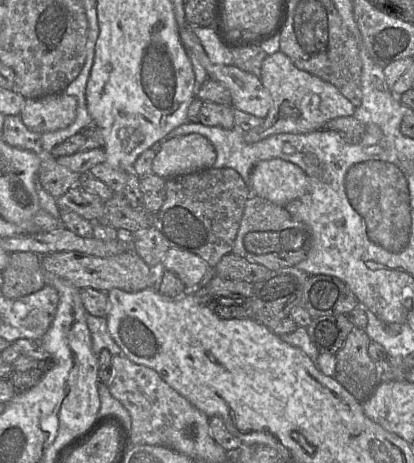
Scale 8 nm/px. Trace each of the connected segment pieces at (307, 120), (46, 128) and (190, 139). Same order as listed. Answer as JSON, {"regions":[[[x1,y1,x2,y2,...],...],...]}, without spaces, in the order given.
{"regions":[[[280,50,264,59,260,79,272,97,272,106,260,126,244,133,244,140,249,144,274,134,317,131,334,118,353,116,356,109,333,84,298,69]],[[60,92,26,99,19,117,29,130,43,134,68,127,74,122,76,112,77,99]],[[191,133,177,136,167,140,156,152,152,171,167,180,211,168,216,157,214,146,203,135]]]}

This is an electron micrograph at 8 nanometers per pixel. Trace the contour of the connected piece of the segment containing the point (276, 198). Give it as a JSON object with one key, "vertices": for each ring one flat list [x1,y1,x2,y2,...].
{"vertices":[[280,158,258,162,250,175,250,196,285,207,308,190,308,178,296,164]]}

